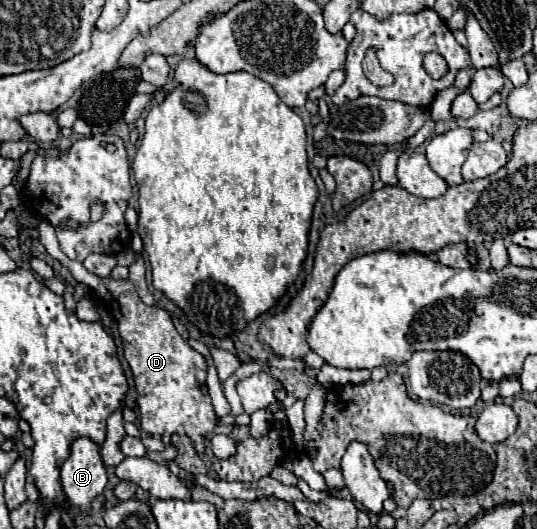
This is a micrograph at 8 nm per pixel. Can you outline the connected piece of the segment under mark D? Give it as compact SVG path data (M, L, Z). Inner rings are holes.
M40 223L40 241L46 251L58 259L76 281L86 283L96 295L108 305L112 315L118 321L118 331L124 341L124 357L132 369L134 383L138 389L138 407L140 407L140 421L142 429L150 435L158 437L172 437L172 435L188 435L194 451L204 453L206 435L216 427L216 413L212 407L212 399L206 389L206 375L208 375L208 361L196 349L188 345L176 331L170 315L160 307L148 307L140 301L132 281L112 279L112 277L96 277L88 273L80 261L70 261L56 239L56 231L50 223Z

